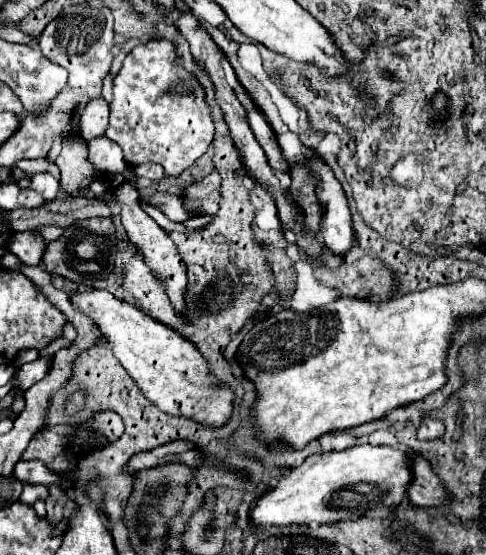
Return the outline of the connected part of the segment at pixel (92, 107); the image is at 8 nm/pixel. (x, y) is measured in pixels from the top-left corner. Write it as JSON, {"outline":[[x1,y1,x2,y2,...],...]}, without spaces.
{"outline":[[103,98,91,100,85,108,85,114,81,116,83,138,89,140,97,134,103,134,107,130,107,120,109,120,109,104]]}

